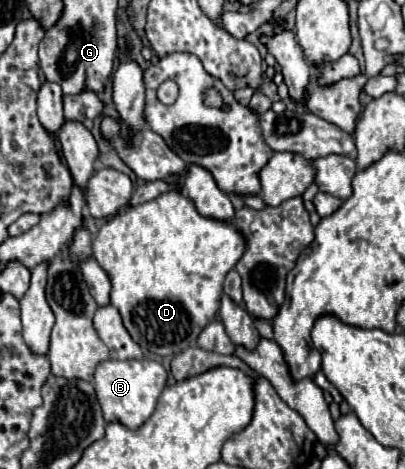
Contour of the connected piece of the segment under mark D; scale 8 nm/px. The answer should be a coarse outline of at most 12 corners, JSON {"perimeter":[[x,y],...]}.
{"perimeter":[[180,191],[114,215],[92,255],[144,355],[196,345],[242,257]]}

